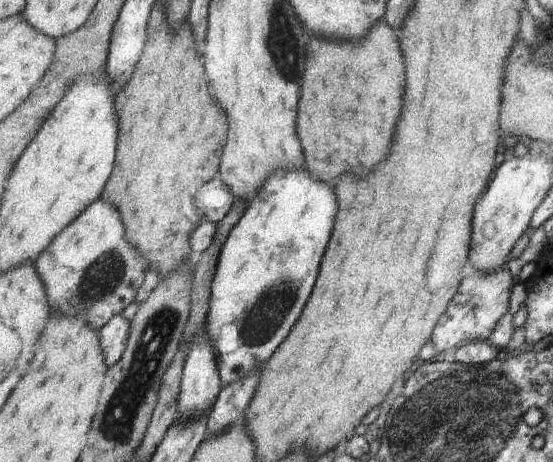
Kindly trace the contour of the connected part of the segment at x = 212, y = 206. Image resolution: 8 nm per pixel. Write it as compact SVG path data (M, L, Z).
M211 180L197 193L197 210L205 220L219 224L231 212L236 198L231 188L220 180Z

